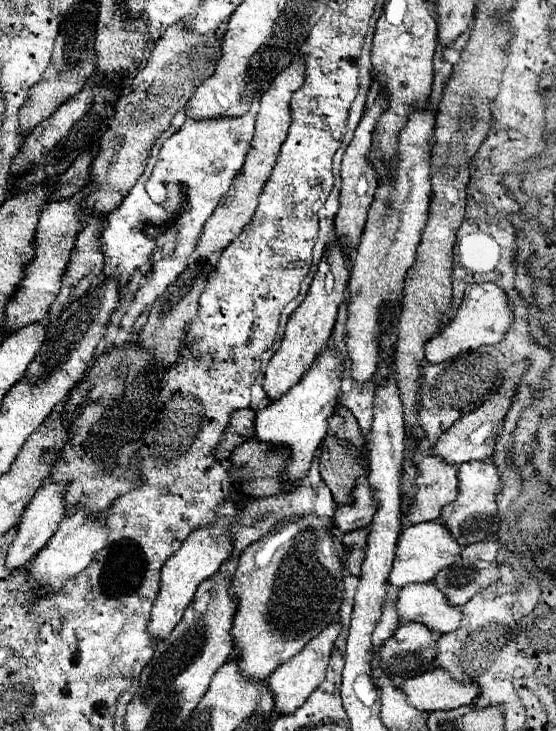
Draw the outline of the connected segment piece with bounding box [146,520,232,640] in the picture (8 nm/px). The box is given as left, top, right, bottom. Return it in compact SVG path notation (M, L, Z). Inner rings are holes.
M226 520L216 524L216 526L198 528L196 532L192 532L192 536L188 536L182 542L180 550L164 562L164 566L160 570L160 592L158 592L154 604L152 604L150 620L148 620L148 626L146 626L146 632L150 634L150 638L166 640L170 636L174 626L180 622L186 606L192 602L198 584L202 584L206 578L216 574L220 564L230 556L232 544L230 544L228 536L230 534L228 534Z

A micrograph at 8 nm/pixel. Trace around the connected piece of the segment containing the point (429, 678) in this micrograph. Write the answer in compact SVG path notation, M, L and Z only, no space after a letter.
M440 668L408 678L398 690L404 692L408 704L422 712L454 710L472 704L478 694L476 684L460 684Z

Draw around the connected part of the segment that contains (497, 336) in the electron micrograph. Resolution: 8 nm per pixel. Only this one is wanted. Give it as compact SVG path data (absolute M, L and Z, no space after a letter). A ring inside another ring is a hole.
M492 282L484 284L470 284L466 288L464 300L454 314L454 318L448 324L442 324L442 328L424 344L424 358L426 362L444 362L448 358L458 356L460 352L484 346L484 344L496 344L502 340L504 332L508 330L512 322L512 312L506 302L506 294L502 288L498 288Z

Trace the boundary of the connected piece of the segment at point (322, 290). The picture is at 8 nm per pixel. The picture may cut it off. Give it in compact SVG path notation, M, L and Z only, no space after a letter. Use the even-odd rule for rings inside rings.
M330 244L330 248L326 250L326 254L320 260L320 266L312 280L308 296L298 306L298 310L288 318L282 344L274 352L272 360L268 362L266 372L264 372L262 388L264 388L270 404L280 400L290 388L294 388L300 382L300 378L310 370L310 366L316 362L316 358L322 354L322 348L326 348L332 326L336 322L338 304L344 300L348 276L350 276L350 270L348 270L346 258L342 256L342 252L338 250L336 244Z

